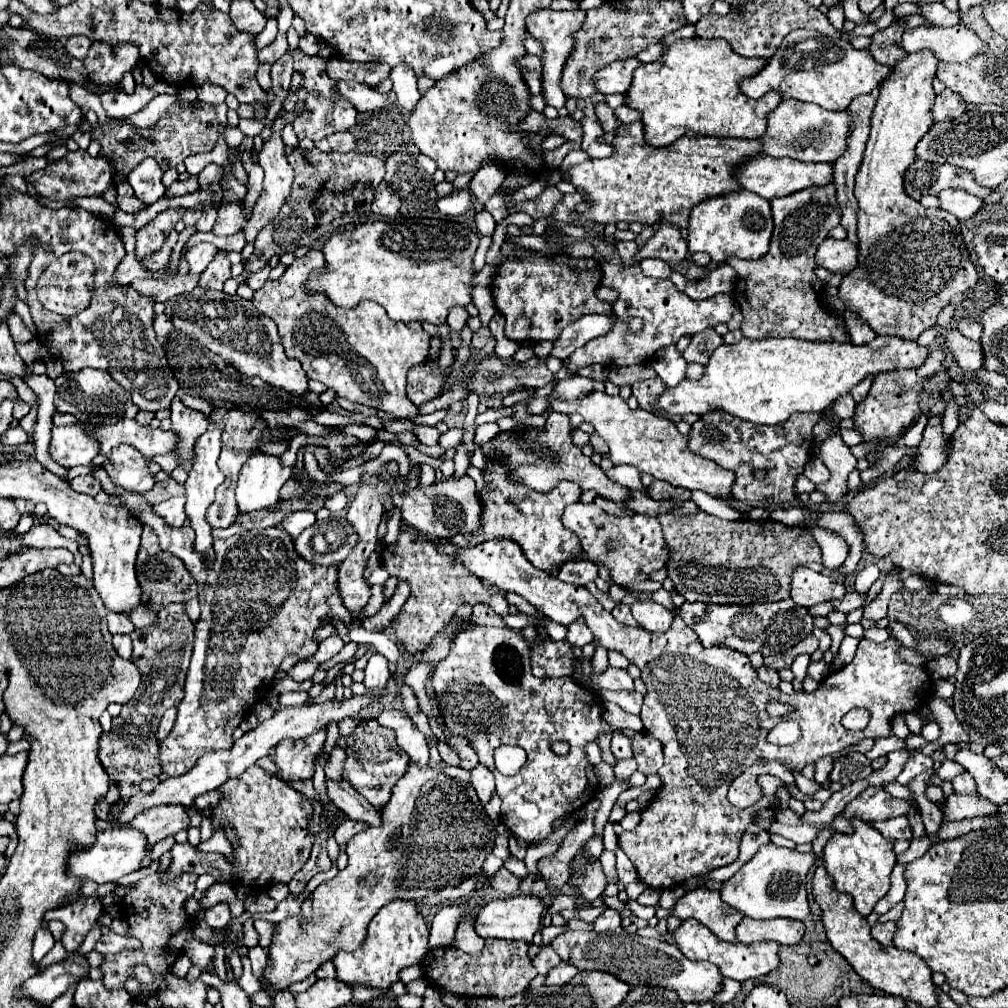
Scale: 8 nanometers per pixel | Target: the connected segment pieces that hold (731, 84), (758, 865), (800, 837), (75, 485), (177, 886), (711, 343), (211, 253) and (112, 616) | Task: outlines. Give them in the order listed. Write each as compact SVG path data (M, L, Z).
M677 40L657 62L641 64L633 74L627 106L643 112L645 138L651 146L671 146L681 136L729 136L729 138L761 138L765 134L767 116L783 100L777 92L769 92L759 100L747 98L739 90L743 78L751 78L763 70L767 58L745 58L731 52L725 40Z
M775 844L761 846L757 854L721 888L721 898L741 910L745 916L769 920L769 918L793 918L805 920L811 910L807 902L807 872L819 862L815 852L797 852L789 848L779 848Z
M776 821L771 822L770 832L771 834L777 834L793 841L796 845L811 843L817 831L831 830L831 826L789 826L778 823Z
M77 476L77 478L71 480L71 488L77 490L77 492L95 496L95 494L101 490L101 484L99 484L99 480L95 480L93 476Z
M153 874L139 880L135 888L125 896L123 906L125 906L125 918L129 922L129 936L139 938L143 942L143 948L139 952L125 950L119 954L105 956L101 970L105 974L103 982L107 984L109 990L125 988L125 980L133 976L135 964L147 964L157 976L171 970L177 954L183 952L185 942L195 938L191 930L191 922L183 910L185 898L195 892L195 880L197 880L197 874L183 874L175 882L161 882L159 874Z
M707 330L707 332L699 332L695 336L691 336L691 342L687 346L687 350L683 352L685 362L697 362L697 364L707 364L707 360L711 358L711 352L715 348L719 348L723 344L723 338L715 332L715 330Z
M201 242L201 244L193 246L193 248L189 248L185 258L189 262L191 272L203 272L207 268L207 264L215 258L215 252L217 252L217 248L213 244L209 244L209 242Z
M109 612L107 614L107 622L109 622L109 632L111 634L131 634L135 630L131 620L127 616L123 616L123 614Z

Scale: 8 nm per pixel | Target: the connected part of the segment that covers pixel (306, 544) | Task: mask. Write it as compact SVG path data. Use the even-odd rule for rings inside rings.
M331 516L329 520L317 520L311 528L303 530L295 538L295 550L313 564L341 564L357 542L359 536L355 536L355 530L347 520L343 516Z

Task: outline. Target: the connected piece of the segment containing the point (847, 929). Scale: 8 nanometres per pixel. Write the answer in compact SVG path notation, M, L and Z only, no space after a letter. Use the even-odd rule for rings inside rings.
M823 864L817 866L813 874L811 892L823 910L823 924L825 924L827 940L833 944L835 950L839 950L839 954L853 966L853 970L863 980L883 990L885 994L901 996L905 1000L915 1000L921 1006L939 1006L939 994L937 994L939 986L933 984L931 980L933 972L927 968L927 964L919 956L915 956L915 952L907 952L895 946L883 946L875 942L875 938L871 936L871 926L867 924L867 918L855 910L851 896L835 890L835 884L831 884L831 876L827 874ZM827 910L839 910L839 914L835 914L833 918L827 918Z

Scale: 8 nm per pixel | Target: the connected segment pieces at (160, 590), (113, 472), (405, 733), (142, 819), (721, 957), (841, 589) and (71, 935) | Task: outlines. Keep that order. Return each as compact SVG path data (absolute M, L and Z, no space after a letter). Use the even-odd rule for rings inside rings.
M143 526L143 534L141 534L141 548L137 554L137 580L139 580L141 592L143 592L141 602L151 610L159 610L173 602L187 602L197 596L197 584L195 584L191 572L187 572L187 568L181 560L177 560L175 556L171 556L169 552L163 552L159 548L159 538L155 536L155 532L149 526Z
M127 444L115 448L103 466L109 478L129 492L147 492L155 484L153 474L147 470L147 458Z
M383 710L377 716L377 722L381 726L387 726L391 730L395 730L395 738L399 748L411 758L411 762L419 764L419 766L427 766L429 764L429 746L425 736L413 726L413 722L409 720L409 716L401 710Z
M161 804L159 808L149 808L147 812L135 816L135 820L131 820L131 826L139 832L145 832L149 844L153 846L159 840L175 836L183 828L189 828L189 814L187 808L179 804Z
M685 920L675 932L675 942L677 948L689 958L689 960L707 960L711 964L715 964L721 974L725 978L733 978L739 982L745 982L749 978L757 978L763 976L767 972L771 972L773 968L777 968L779 958L777 958L777 948L779 944L775 942L755 942L755 944L741 944L741 942L723 942L719 940L715 934L711 934L709 928L705 928L703 924L699 924L697 920Z
M795 568L791 580L791 598L799 606L815 606L821 602L843 598L847 592L843 582L835 582L811 568Z
M91 896L91 898L79 898L77 902L69 906L61 906L47 912L45 920L61 920L65 924L65 932L63 932L65 950L73 952L83 944L87 932L91 930L95 920L101 916L101 912L103 912L101 900Z

